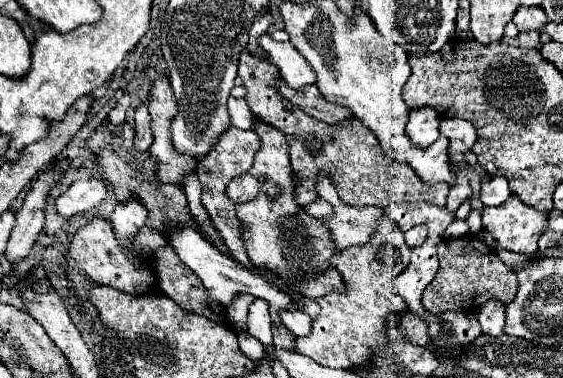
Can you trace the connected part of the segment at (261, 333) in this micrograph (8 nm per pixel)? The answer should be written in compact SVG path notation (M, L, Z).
M254 298L248 310L248 332L258 338L264 346L264 358L268 362L274 362L274 357L270 354L273 346L272 318L270 318L270 308L266 300Z

